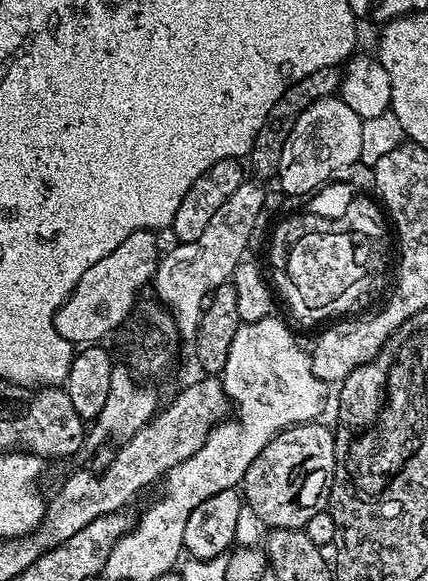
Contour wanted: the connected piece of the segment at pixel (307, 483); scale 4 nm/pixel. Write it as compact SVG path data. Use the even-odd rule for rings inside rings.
M311 421L301 423L298 426L291 426L282 430L272 438L267 447L255 456L247 472L244 473L244 480L241 485L241 494L252 512L265 524L268 529L274 530L301 530L315 516L324 511L330 484L333 482L334 444L336 435L334 431L323 425L323 422Z

